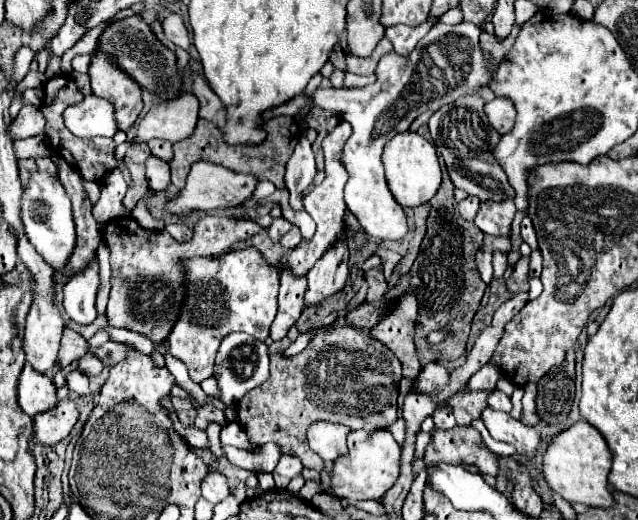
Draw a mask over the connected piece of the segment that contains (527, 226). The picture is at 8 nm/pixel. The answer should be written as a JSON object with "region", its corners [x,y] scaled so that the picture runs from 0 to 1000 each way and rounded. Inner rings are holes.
{"region":[[[828,413],[818,421],[818,433],[815,433],[815,452],[818,452],[818,463],[828,467],[834,479],[843,479],[843,467],[840,467],[840,448],[837,448],[837,437],[834,437],[834,425],[828,421]]]}

